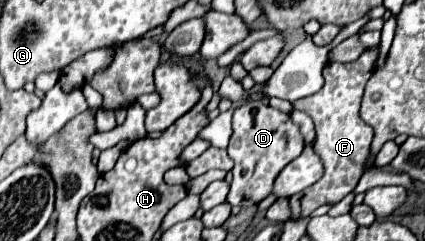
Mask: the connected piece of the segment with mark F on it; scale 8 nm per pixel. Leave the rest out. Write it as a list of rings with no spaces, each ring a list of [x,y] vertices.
[[[372,47],[366,53],[362,53],[360,59],[356,59],[354,63],[348,65],[328,63],[324,69],[324,79],[326,79],[324,87],[318,93],[294,103],[294,107],[308,113],[316,125],[314,151],[320,155],[324,163],[324,177],[306,191],[290,197],[292,219],[304,219],[322,205],[338,203],[358,185],[364,167],[368,163],[370,143],[372,143],[372,127],[358,117],[358,111],[360,111],[364,85],[374,73],[376,59],[378,59],[378,47]]]

